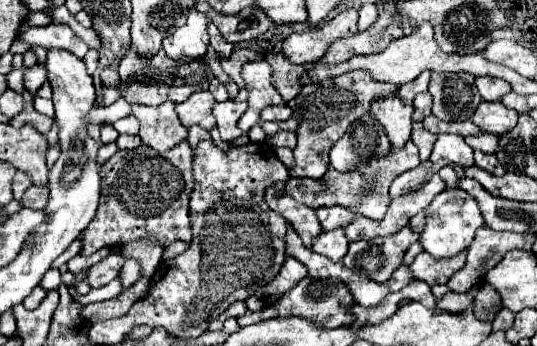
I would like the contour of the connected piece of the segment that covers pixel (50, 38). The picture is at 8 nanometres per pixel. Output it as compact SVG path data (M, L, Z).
M47 25L47 27L31 27L25 33L19 33L19 41L27 43L29 47L43 47L43 49L65 49L75 57L83 59L89 47L75 37L75 33L67 25Z

